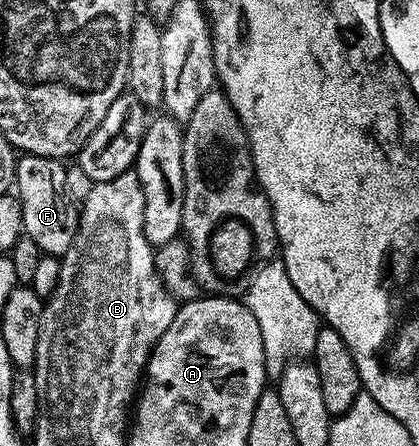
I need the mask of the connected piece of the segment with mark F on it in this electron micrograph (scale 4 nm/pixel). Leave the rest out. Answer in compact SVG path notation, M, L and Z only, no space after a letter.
M26 155L16 165L16 196L22 208L22 232L42 249L43 254L56 258L68 251L78 230L79 210L64 192L66 171L67 166L57 157Z

